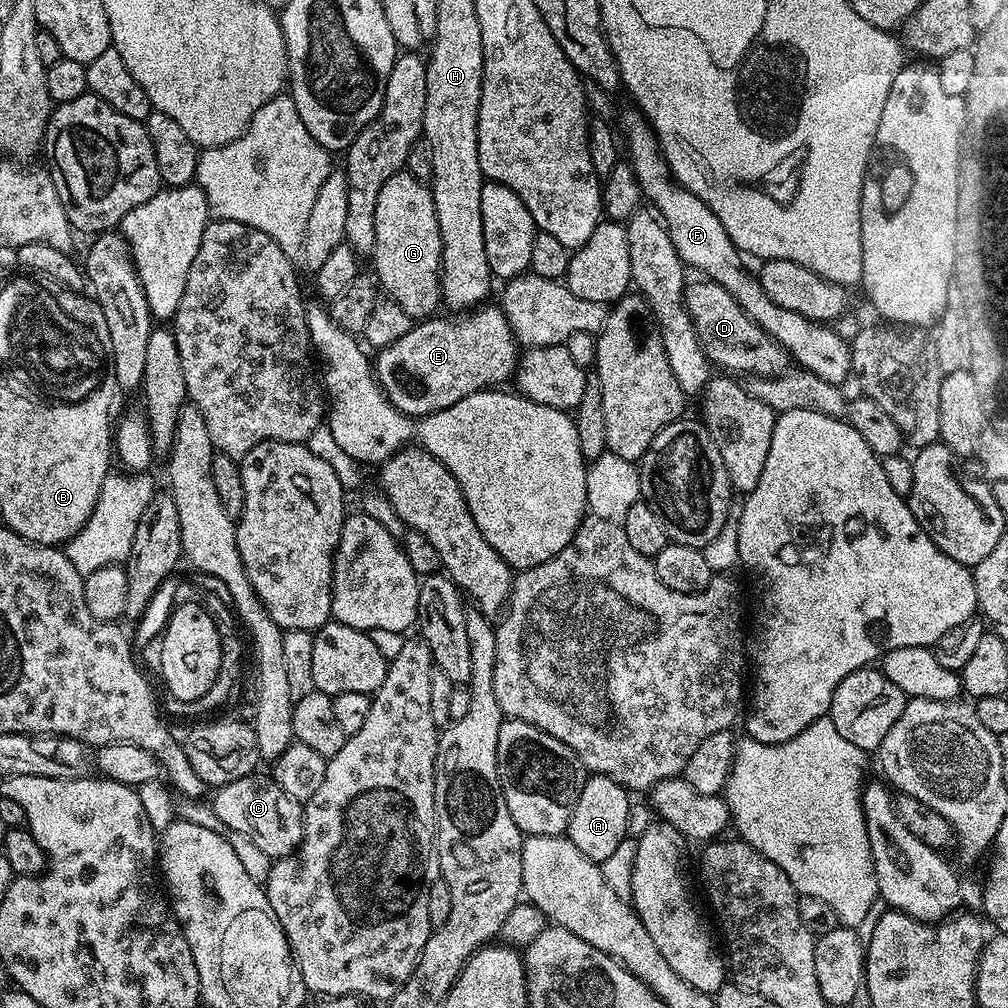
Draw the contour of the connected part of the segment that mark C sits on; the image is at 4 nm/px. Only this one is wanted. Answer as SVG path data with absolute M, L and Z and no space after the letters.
M260 775L243 776L229 784L219 785L213 791L216 793L210 799L210 806L225 828L246 834L262 854L270 858L287 858L304 841L304 804L290 798L290 794L286 794L271 775Z

